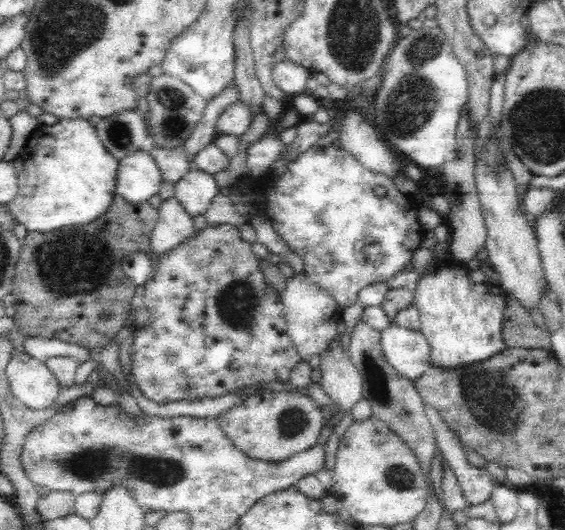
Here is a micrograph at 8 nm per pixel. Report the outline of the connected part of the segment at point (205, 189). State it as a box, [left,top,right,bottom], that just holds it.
[174,168,217,217]

